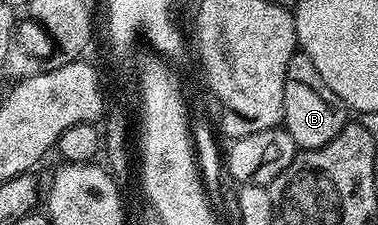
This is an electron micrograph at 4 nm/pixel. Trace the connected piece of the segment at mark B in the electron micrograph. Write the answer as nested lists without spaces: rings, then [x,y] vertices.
[[[295,53],[286,66],[286,84],[284,85],[284,109],[282,110],[282,123],[292,141],[300,149],[311,151],[317,147],[328,145],[336,133],[345,127],[348,122],[348,108],[328,84],[324,77],[316,73],[316,65],[308,61],[308,57]]]

